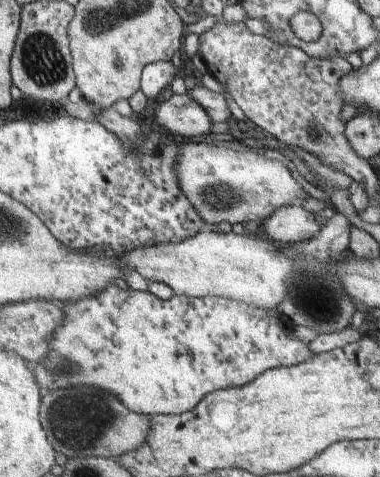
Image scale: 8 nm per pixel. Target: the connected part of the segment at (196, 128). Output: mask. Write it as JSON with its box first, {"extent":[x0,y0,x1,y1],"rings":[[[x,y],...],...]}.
{"extent":[155,93,213,137],"rings":[[[188,93],[173,94],[155,110],[156,128],[183,137],[211,135],[213,119]]]}

